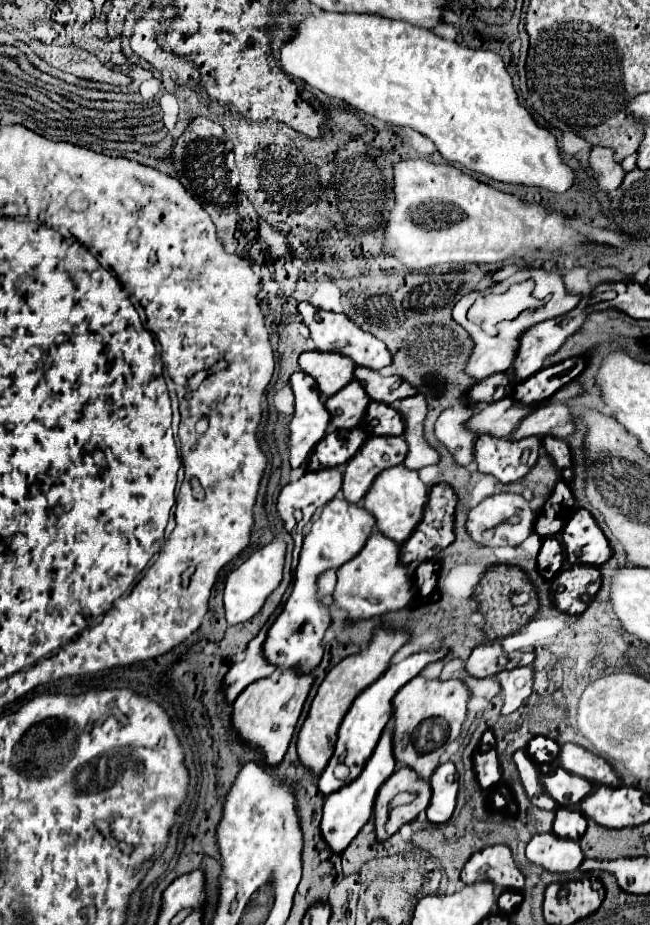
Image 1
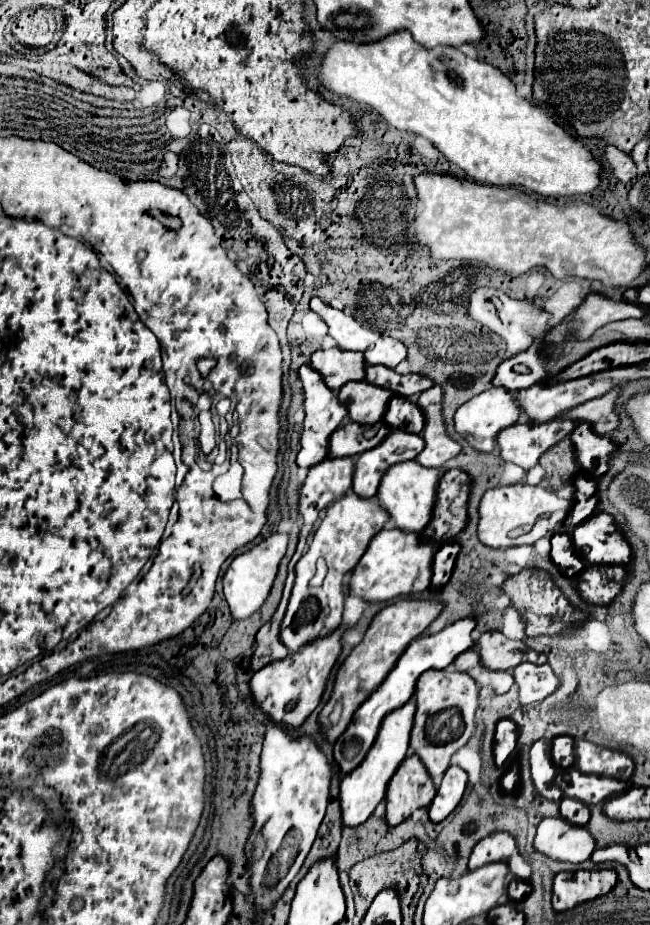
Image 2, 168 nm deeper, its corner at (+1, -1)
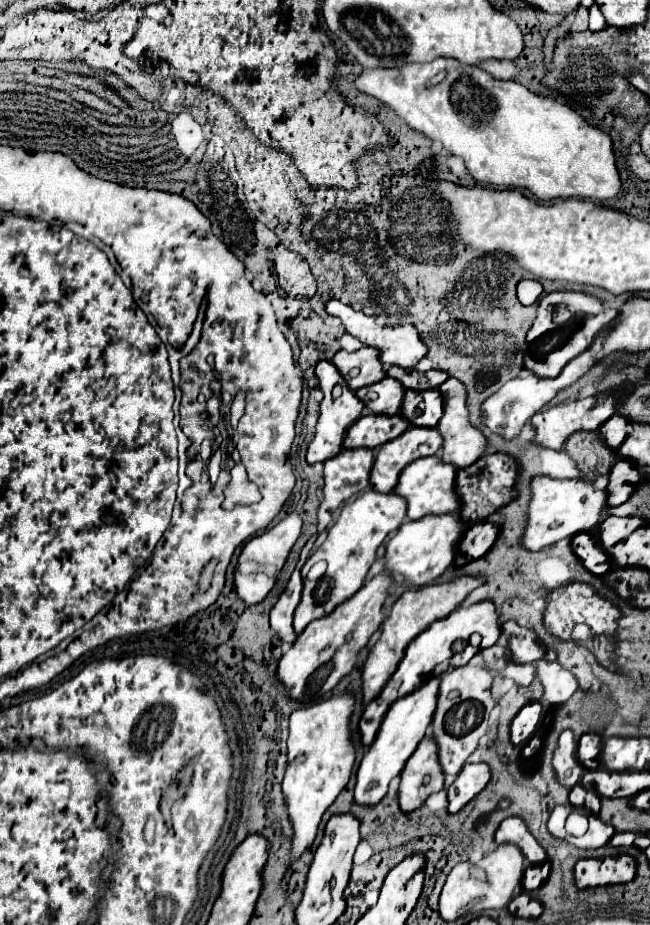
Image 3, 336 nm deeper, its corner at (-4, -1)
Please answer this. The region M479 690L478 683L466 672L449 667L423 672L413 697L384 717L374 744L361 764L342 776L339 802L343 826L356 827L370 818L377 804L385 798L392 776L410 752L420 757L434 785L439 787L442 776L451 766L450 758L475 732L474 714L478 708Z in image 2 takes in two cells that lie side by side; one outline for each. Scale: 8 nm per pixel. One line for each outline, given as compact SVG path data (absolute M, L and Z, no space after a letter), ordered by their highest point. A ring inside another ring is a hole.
M449 667L443 670L427 670L418 680L413 694L417 709L413 718L409 747L412 754L420 757L437 787L451 766L452 755L462 748L475 732L477 724L474 714L478 708L479 690L478 683L469 674L456 669L450 670Z
M412 697L404 706L396 708L396 710L386 715L382 720L374 744L372 744L364 760L352 772L342 776L339 802L341 804L341 823L343 823L343 826L356 827L366 822L376 809L377 804L385 798L387 786L392 776L411 752L409 743L416 709L417 703L415 698Z

